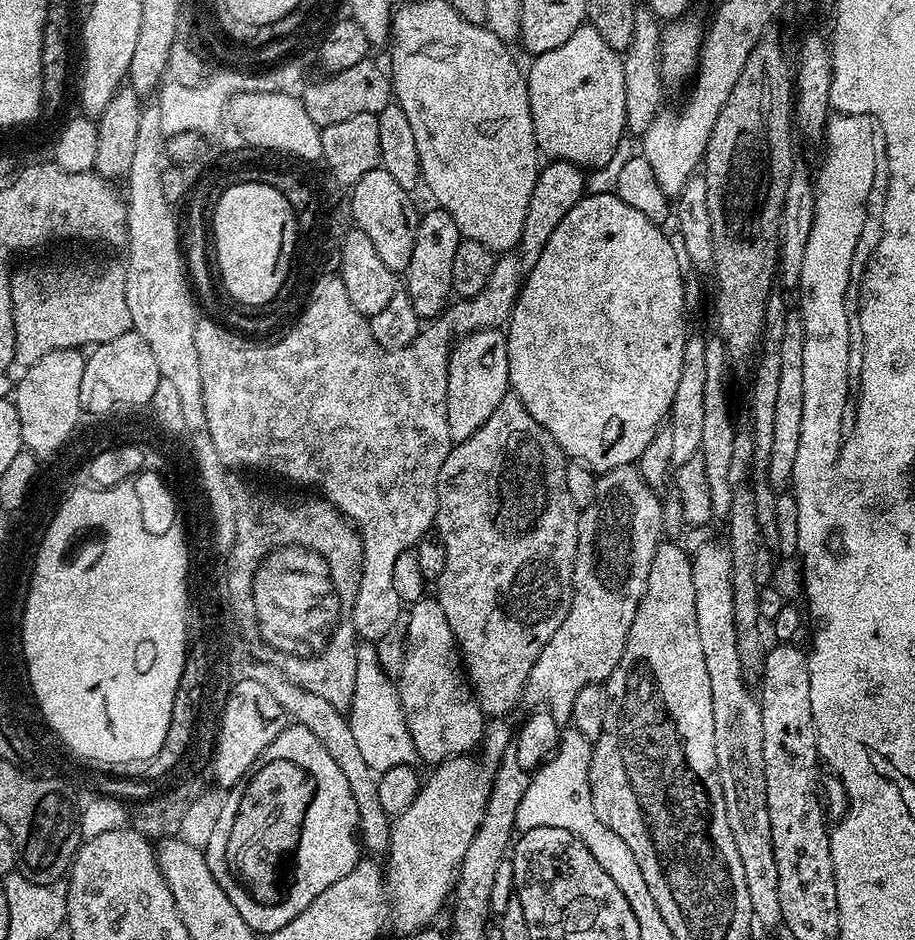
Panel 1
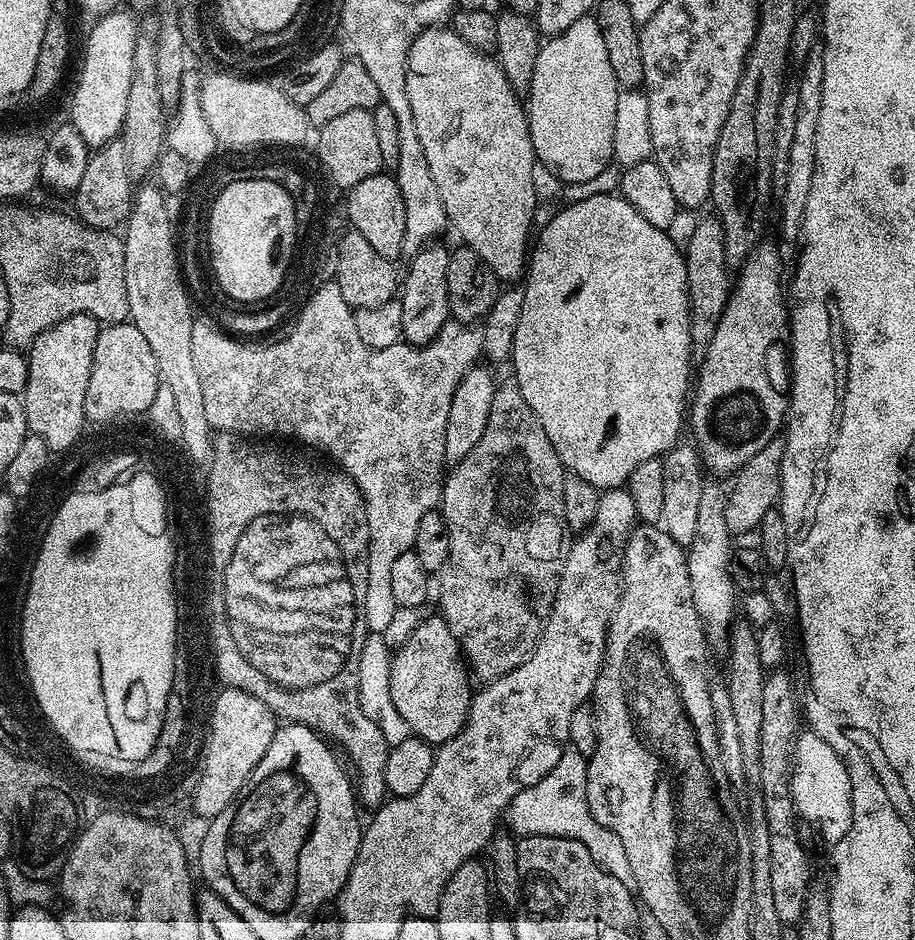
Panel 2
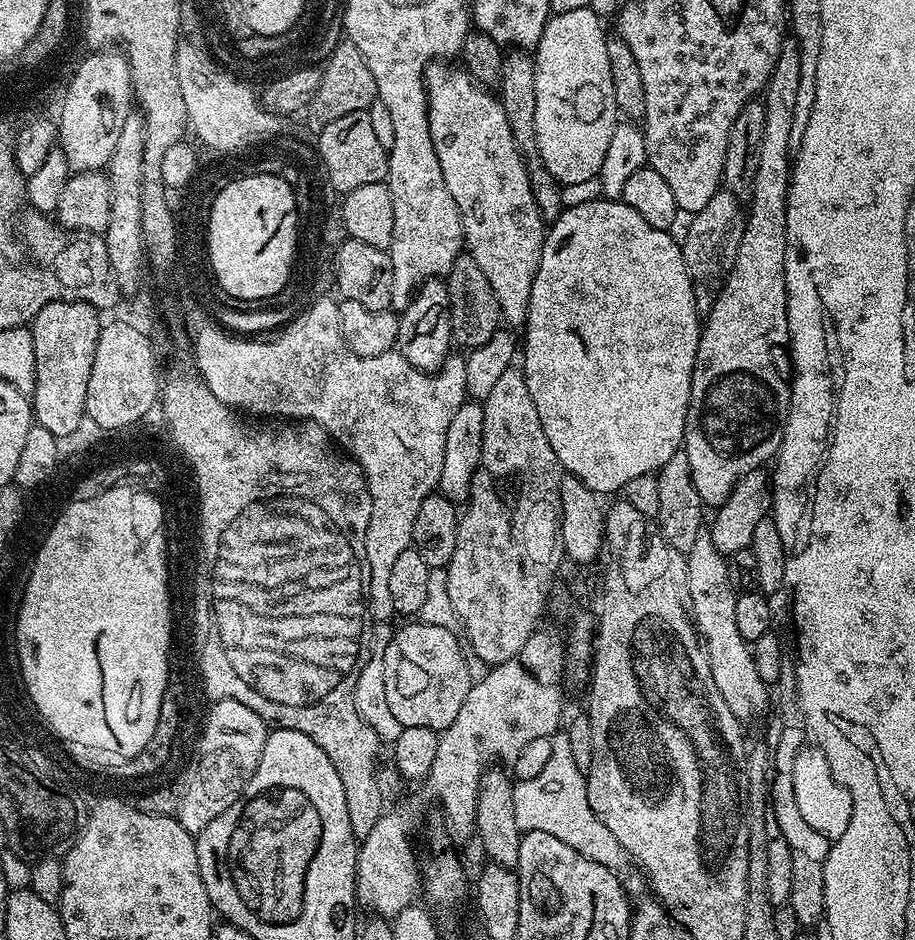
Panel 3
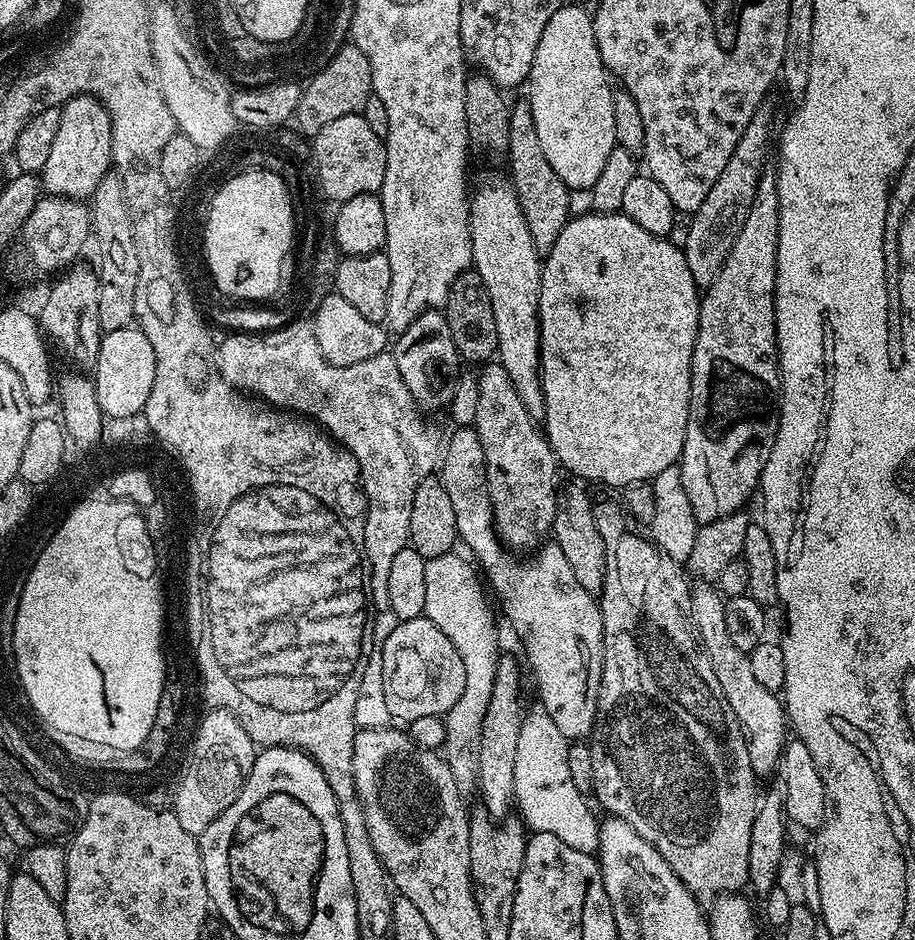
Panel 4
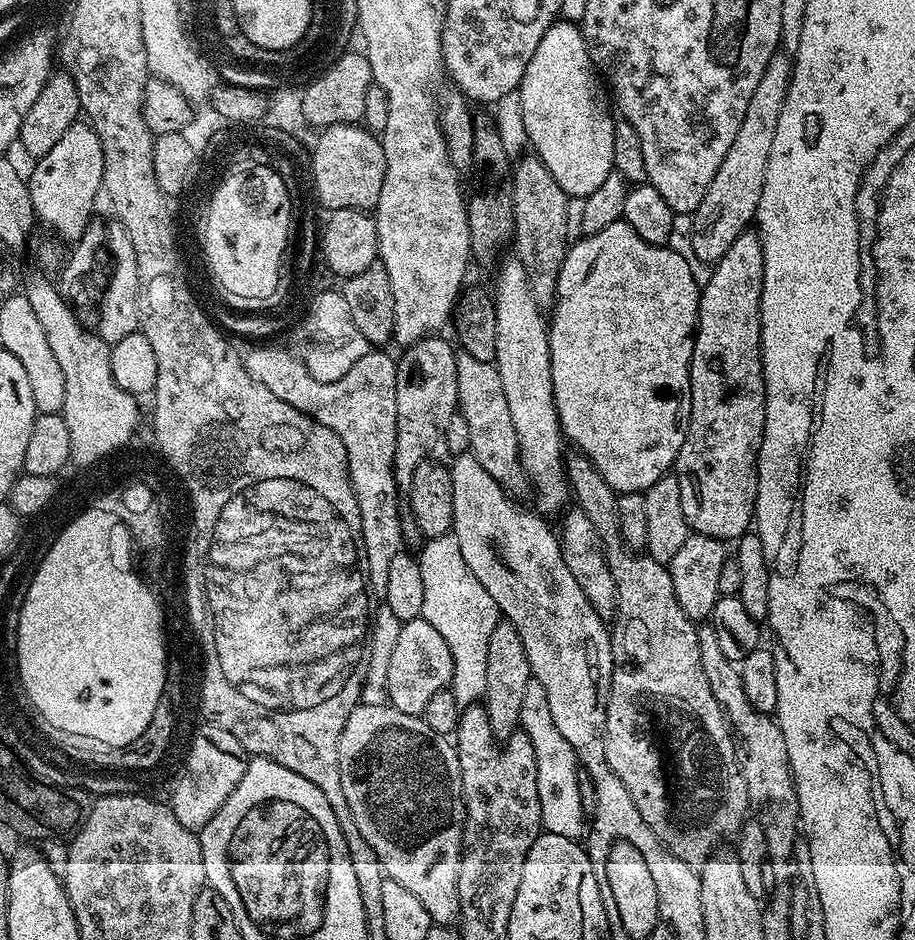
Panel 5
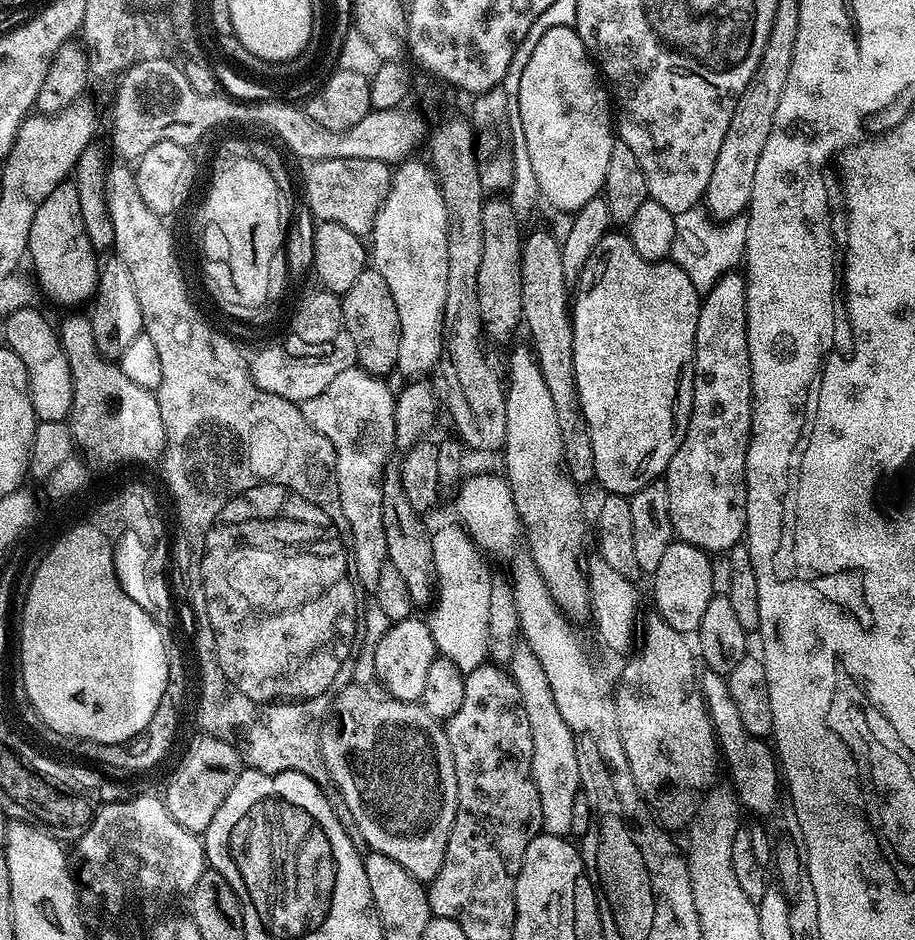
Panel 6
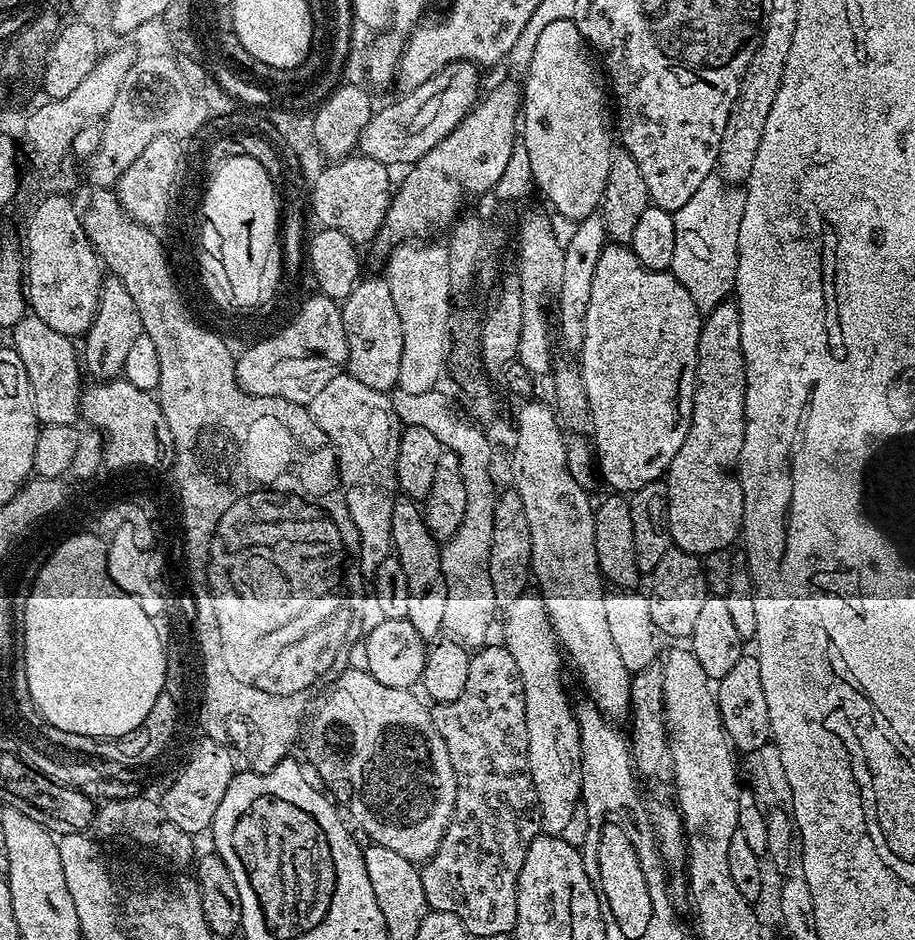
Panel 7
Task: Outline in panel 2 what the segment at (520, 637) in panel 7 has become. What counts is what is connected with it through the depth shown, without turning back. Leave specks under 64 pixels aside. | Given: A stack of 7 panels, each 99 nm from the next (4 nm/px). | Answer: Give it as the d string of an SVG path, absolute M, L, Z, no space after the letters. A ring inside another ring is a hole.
M571 746L565 747L565 752L556 760L556 765L545 774L541 780L533 782L529 788L521 787L516 796L506 809L507 827L517 837L526 836L565 836L571 840L582 842L586 850L590 850L590 858L606 870L622 886L635 889L636 883L630 874L630 861L626 858L626 849L618 834L614 830L606 830L606 826L599 824L590 814L586 802L586 774L588 773L588 761L578 750Z

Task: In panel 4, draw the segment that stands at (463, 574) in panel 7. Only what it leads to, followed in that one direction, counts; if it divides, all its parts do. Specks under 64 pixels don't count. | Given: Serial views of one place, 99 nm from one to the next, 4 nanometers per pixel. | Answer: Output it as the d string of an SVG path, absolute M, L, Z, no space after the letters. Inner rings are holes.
M453 550L442 554L433 560L426 560L426 606L424 607L424 615L428 617L430 622L434 622L434 626L438 626L438 630L442 630L442 634L446 634L446 638L450 638L450 642L454 642L454 646L458 650L458 655L462 657L462 666L466 666L466 690L462 694L462 698L458 698L456 705L448 711L447 716L443 717L444 725L446 726L446 738L444 739L443 751L446 753L446 759L450 770L454 774L454 782L458 782L458 790L466 798L472 798L477 795L478 783L476 780L476 754L475 751L480 742L480 731L482 730L482 718L486 718L486 706L490 706L490 690L494 690L494 670L498 668L498 662L502 655L500 644L496 641L496 624L492 621L492 608L488 605L489 593L480 586L479 580L476 578L477 569L471 563L467 564L462 557L459 556L459 551Z

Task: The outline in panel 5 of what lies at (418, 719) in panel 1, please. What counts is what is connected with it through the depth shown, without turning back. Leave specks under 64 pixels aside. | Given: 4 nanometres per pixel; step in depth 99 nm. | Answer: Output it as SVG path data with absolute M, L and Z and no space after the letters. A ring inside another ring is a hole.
M422 618L405 620L394 645L394 652L390 655L386 675L387 703L402 710L402 714L421 715L426 710L426 702L451 685L453 670L454 658L450 654L450 646L446 646L446 638L442 638L442 634L438 634L438 630L434 630L434 626Z

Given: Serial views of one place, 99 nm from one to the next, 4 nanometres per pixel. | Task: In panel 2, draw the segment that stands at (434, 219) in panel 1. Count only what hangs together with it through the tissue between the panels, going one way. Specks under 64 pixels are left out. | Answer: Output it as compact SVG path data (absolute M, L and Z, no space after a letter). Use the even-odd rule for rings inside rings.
M432 242L417 251L409 260L410 266L406 280L400 288L402 306L402 337L414 345L428 344L442 330L442 326L451 317L447 290L447 272L449 249Z

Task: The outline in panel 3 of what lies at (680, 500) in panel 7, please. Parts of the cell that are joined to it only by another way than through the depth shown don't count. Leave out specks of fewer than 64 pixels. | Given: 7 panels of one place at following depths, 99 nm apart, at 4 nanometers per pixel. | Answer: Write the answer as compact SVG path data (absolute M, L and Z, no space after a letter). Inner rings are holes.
M791 38L785 39L782 50L778 54L778 62L774 62L774 70L770 74L768 84L762 93L762 103L766 110L766 126L762 128L762 146L758 146L758 170L754 174L754 182L750 193L752 205L747 205L746 219L744 222L744 233L742 242L738 246L738 254L734 258L734 266L729 270L728 275L724 277L724 285L714 302L714 306L709 310L702 320L700 330L700 341L696 351L696 361L692 371L692 385L690 386L690 402L688 403L688 413L684 423L684 443L682 451L690 462L690 474L694 478L694 490L698 490L698 498L706 506L719 506L726 502L726 498L734 490L734 486L750 470L755 468L764 468L765 465L775 457L780 443L784 437L784 427L788 417L788 393L790 384L787 379L780 377L780 372L776 369L776 360L772 357L772 351L779 344L782 346L788 344L788 295L786 294L786 274L784 273L784 259L786 258L786 206L788 205L788 184L792 180L792 161L794 159L794 150L790 146L790 130L794 127L794 105L796 95L798 95L798 81L802 75L802 60L798 54L798 42Z

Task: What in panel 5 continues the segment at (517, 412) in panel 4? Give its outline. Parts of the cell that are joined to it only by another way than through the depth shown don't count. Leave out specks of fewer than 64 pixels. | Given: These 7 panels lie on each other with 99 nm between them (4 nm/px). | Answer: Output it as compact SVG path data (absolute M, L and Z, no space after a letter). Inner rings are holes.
M463 350L456 353L456 366L458 368L458 412L466 418L470 426L470 452L482 462L482 470L490 474L506 490L525 487L526 473L520 464L520 447L518 434L514 434L514 422L510 418L510 402L506 402L506 393L502 391L502 378L498 378L495 363L480 361L470 353Z

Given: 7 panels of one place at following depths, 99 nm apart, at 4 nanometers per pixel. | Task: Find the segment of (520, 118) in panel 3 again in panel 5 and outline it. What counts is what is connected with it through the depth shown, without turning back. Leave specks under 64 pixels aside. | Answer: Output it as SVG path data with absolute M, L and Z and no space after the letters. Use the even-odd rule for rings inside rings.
M524 154L515 161L512 169L514 190L515 259L522 262L526 278L530 282L530 294L534 294L541 309L551 309L556 302L558 274L562 270L564 255L570 247L570 233L566 226L566 202L568 195L554 182L546 162L534 154Z

